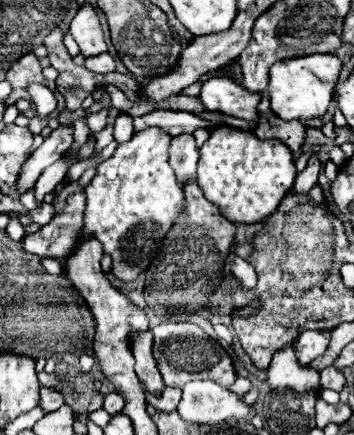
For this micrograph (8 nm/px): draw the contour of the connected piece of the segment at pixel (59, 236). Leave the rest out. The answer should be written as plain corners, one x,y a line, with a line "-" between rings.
78,189
76,193
68,195
64,209
58,211
48,225
24,237
22,241
24,251
34,253
38,257
52,257
58,261
64,261
66,257
70,257
78,245
74,241
72,227
82,227
84,201
86,201
84,189

